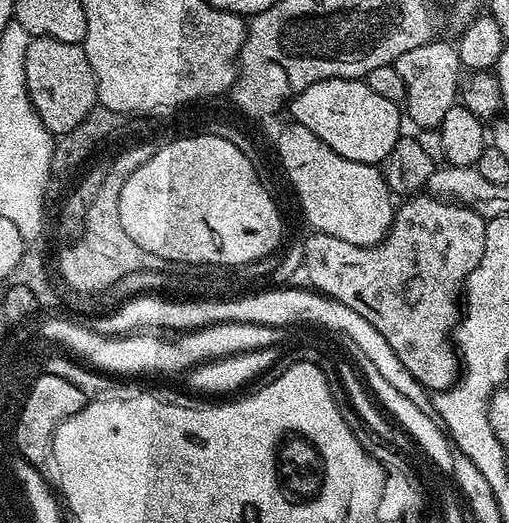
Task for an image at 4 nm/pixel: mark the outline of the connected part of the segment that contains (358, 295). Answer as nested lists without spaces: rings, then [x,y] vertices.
[[[410,195],[403,201],[406,202],[395,208],[388,235],[378,245],[344,243],[344,239],[332,235],[310,239],[304,275],[306,273],[311,281],[309,284],[317,292],[344,303],[344,307],[352,307],[356,315],[364,315],[364,319],[384,335],[400,363],[412,371],[414,378],[427,391],[450,389],[460,376],[460,358],[452,334],[460,320],[460,298],[466,278],[476,271],[480,259],[484,259],[487,218],[462,205],[429,195]]]

